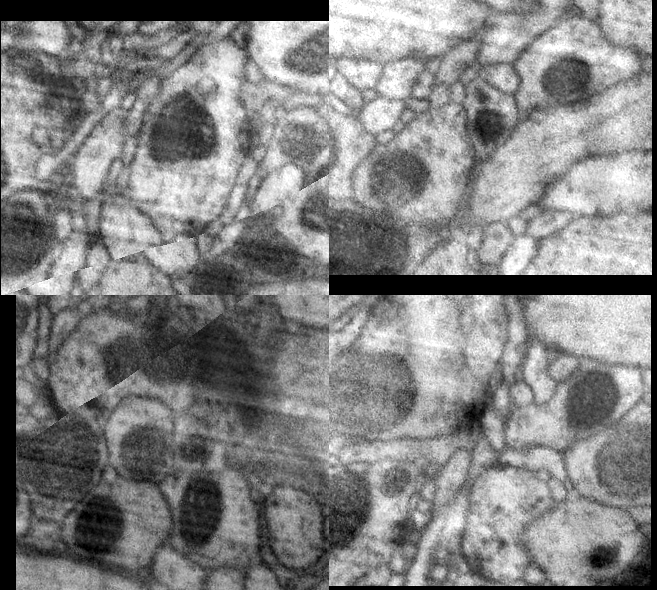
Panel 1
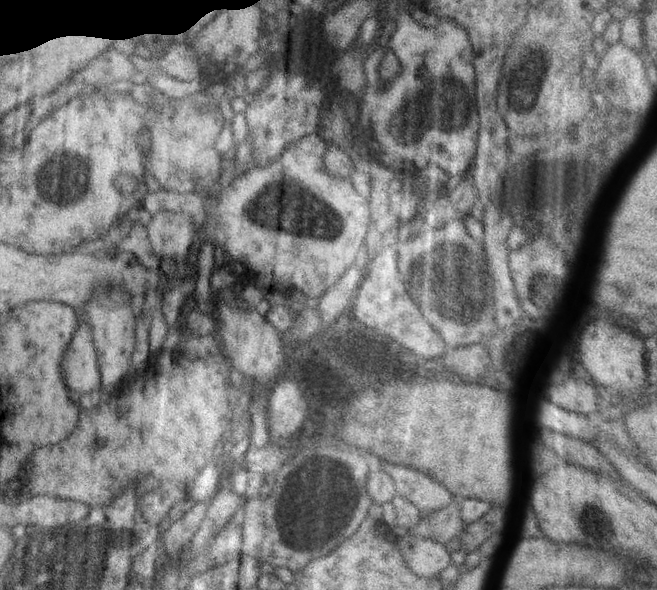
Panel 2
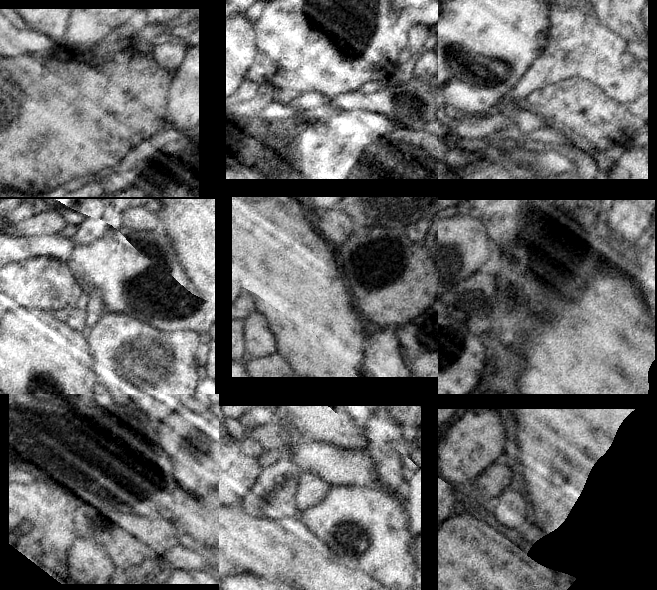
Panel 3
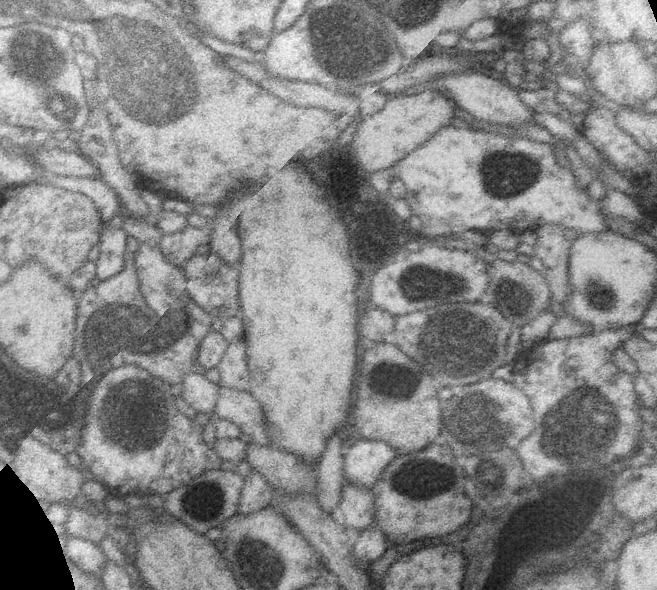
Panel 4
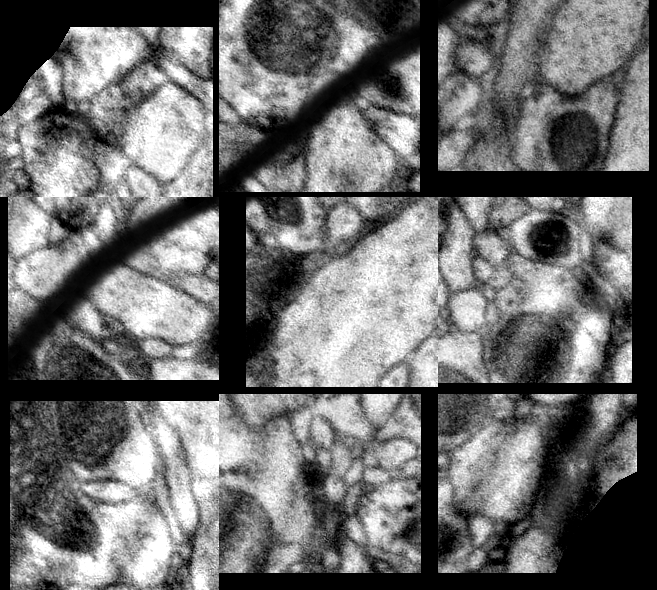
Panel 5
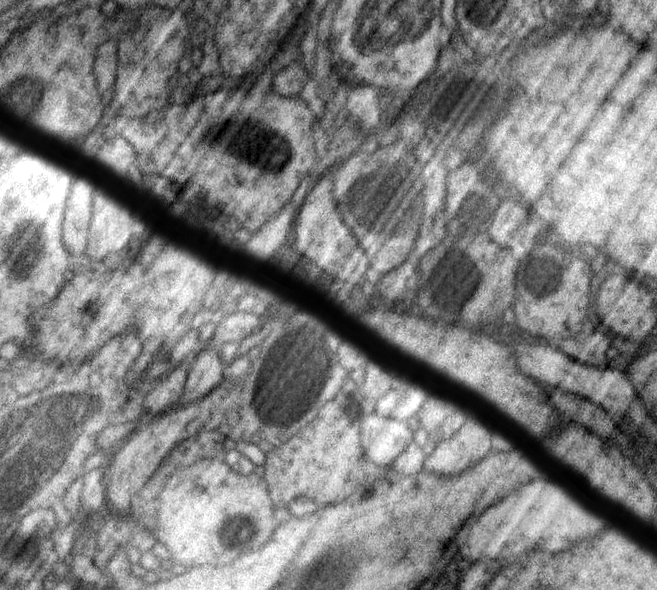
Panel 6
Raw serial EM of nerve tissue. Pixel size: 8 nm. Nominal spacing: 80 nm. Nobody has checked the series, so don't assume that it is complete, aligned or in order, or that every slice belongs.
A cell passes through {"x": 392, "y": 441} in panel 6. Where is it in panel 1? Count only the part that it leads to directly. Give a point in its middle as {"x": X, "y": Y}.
{"x": 380, "y": 114}

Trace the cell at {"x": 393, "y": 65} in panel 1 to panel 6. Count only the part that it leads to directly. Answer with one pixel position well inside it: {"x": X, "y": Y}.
{"x": 404, "y": 402}

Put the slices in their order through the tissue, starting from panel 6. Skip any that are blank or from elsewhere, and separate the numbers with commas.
6, 2, 3, 1, 4, 5

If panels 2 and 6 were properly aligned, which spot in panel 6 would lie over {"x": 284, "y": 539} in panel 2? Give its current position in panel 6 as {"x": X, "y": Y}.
{"x": 254, "y": 415}

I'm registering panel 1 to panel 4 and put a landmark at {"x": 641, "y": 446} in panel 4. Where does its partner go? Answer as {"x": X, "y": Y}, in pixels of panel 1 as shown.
{"x": 162, "y": 303}

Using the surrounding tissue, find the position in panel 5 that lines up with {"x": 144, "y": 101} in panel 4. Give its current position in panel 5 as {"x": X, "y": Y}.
{"x": 250, "y": 531}

